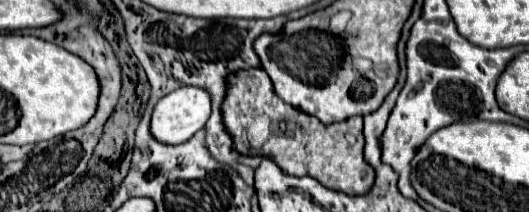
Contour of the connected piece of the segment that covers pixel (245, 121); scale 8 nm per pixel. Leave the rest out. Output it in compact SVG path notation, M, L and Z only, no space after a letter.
M263 68L237 70L237 72L229 74L229 92L223 98L221 112L223 112L223 126L231 134L235 148L237 148L239 138L245 136L247 142L249 142L249 152L247 152L249 156L273 158L273 162L277 162L281 166L281 170L289 176L313 176L317 182L321 182L329 190L345 192L349 196L367 194L369 188L373 186L373 180L375 180L373 168L363 158L363 144L365 144L365 140L363 140L363 118L353 116L345 122L323 126L317 118L285 104L273 92L273 84L271 84L271 80L269 80L269 76L265 74Z

